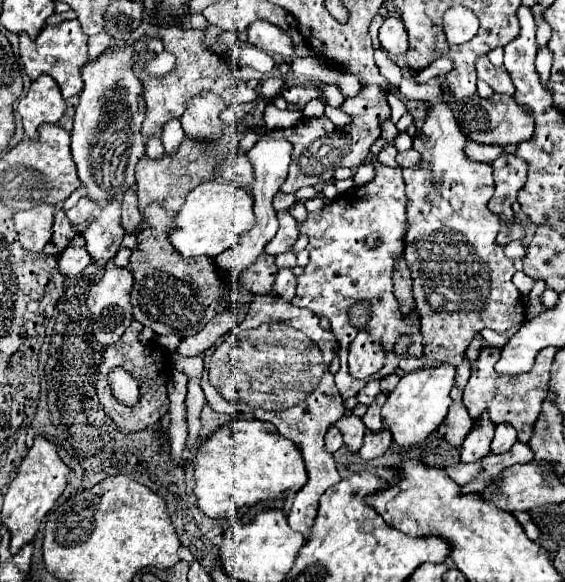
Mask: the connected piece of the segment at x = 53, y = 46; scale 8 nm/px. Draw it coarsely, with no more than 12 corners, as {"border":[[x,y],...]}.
{"border":[[77,20],[21,34],[31,80],[49,74],[63,98],[83,90],[87,36]]}

